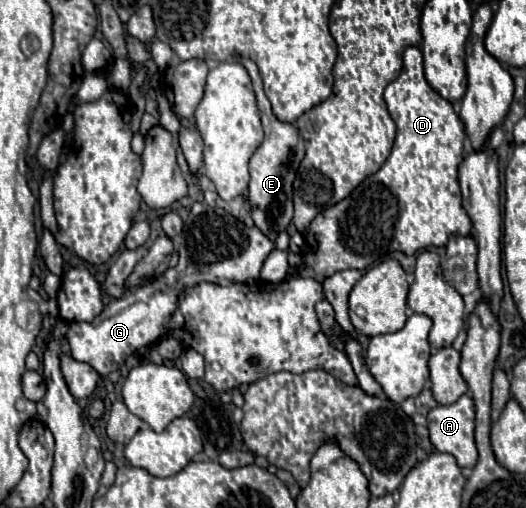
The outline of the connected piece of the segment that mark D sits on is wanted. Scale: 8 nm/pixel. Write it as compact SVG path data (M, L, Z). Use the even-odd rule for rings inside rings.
M409 46L403 70L385 88L385 104L397 126L397 138L379 172L365 178L347 198L319 212L305 232L305 254L299 276L323 282L339 270L367 270L393 252L407 256L429 246L445 246L449 234L467 236L469 216L461 206L457 168L463 158L465 130L453 110L425 80L421 50Z

